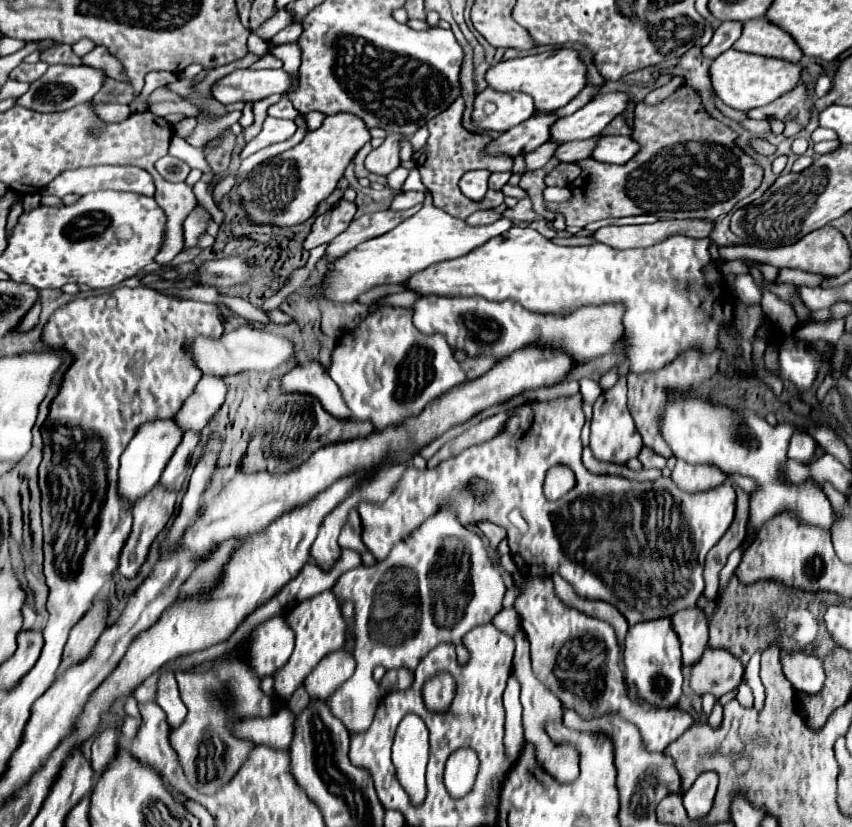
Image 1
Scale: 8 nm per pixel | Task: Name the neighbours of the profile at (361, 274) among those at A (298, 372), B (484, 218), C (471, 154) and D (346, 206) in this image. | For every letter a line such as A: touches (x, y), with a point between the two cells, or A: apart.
A: apart
B: touches (483, 224)
C: touches (432, 197)
D: apart

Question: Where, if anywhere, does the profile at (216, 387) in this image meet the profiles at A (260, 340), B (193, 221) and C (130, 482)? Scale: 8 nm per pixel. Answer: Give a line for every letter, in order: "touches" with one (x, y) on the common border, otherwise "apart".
A: touches (214, 374)
B: apart
C: touches (177, 425)

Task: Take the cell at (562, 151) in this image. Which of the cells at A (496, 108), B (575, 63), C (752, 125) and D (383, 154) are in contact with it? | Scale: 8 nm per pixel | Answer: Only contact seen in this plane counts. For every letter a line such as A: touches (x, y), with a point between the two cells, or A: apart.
A: apart
B: apart
C: apart
D: apart

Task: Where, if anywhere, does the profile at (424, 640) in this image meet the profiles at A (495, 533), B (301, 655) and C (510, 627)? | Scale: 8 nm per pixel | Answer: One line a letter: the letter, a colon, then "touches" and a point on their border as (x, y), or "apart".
A: touches (483, 538)
B: touches (335, 596)
C: touches (495, 614)

